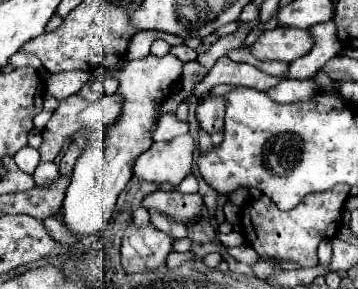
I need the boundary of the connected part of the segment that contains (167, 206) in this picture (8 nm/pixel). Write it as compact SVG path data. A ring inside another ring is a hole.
M158 189L150 195L146 195L146 199L142 199L142 207L162 211L162 213L174 217L176 221L188 223L200 215L200 211L204 209L204 203L202 203L202 197L198 193L184 195L178 191L168 193L168 191Z

